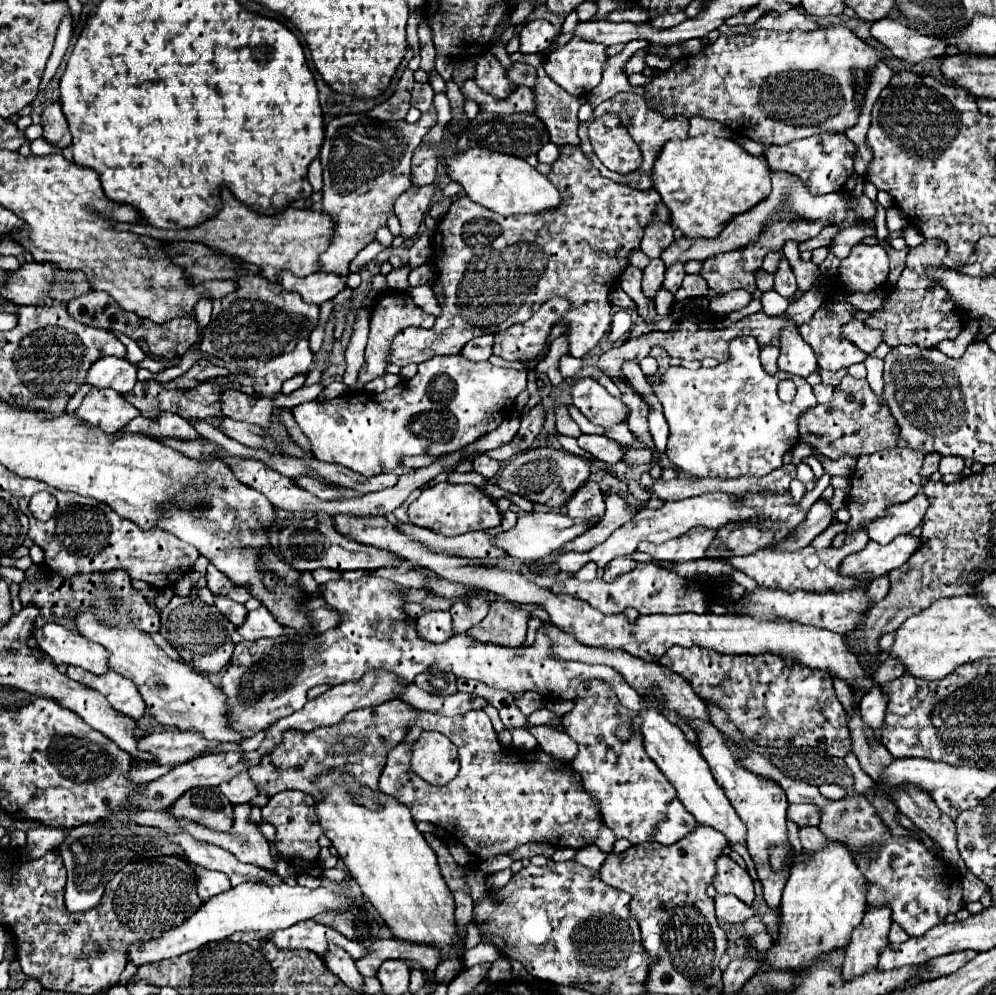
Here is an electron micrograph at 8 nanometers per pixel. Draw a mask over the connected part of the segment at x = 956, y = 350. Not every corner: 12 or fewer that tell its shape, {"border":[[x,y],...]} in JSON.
{"border":[[969,321],[957,339],[945,339],[937,345],[947,357],[959,359],[979,329]]}

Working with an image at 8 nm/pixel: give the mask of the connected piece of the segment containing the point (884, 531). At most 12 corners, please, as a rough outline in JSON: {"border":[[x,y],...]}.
{"border":[[929,499],[889,505],[865,529],[885,545],[911,533],[927,511]]}

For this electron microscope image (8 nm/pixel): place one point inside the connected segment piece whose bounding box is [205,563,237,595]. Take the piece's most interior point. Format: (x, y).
(218, 584)

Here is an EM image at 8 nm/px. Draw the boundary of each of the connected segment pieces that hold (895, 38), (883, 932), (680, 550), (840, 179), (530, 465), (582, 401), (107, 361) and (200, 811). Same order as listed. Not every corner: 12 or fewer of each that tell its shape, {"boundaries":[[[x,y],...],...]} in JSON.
{"boundaries":[[[875,21],[871,35],[895,57],[921,63],[943,57],[945,41],[903,25]],[[867,907],[845,945],[843,979],[877,965],[891,909]],[[697,527],[637,551],[657,561],[687,563],[705,557],[713,529]],[[843,133],[769,145],[773,171],[843,191],[857,147]],[[551,447],[519,453],[497,485],[561,507],[593,461]],[[595,379],[571,389],[573,405],[595,425],[627,423],[629,409]],[[103,357],[87,373],[99,389],[129,393],[137,367],[127,359]],[[219,787],[189,789],[167,809],[227,833],[233,805]]]}

